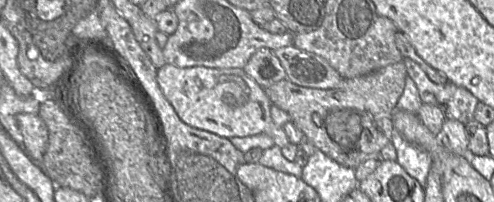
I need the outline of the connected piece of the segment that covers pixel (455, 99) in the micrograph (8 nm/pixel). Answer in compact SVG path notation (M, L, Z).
M403 58L407 76L411 78L424 104L438 107L446 119L458 120L464 125L474 120L474 111L478 99L467 89L452 82L436 84L430 80L424 70L414 61Z

